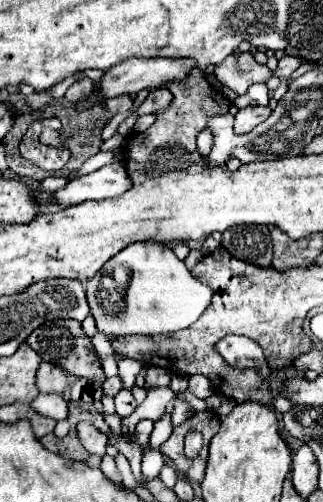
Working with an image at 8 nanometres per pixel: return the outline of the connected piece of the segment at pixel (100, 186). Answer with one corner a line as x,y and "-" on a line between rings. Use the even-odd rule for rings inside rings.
124,163
106,165
90,175
82,175
72,179
66,187
54,193
56,203
62,207
70,207
88,199
108,199
118,197
132,187
132,179

